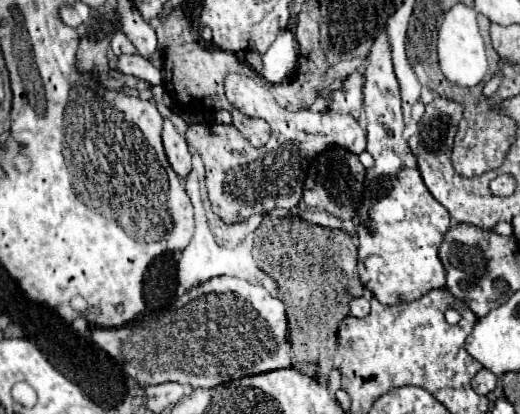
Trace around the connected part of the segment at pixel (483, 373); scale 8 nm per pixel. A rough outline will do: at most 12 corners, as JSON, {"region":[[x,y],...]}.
{"region":[[480,369],[472,379],[478,395],[488,395],[498,385],[496,375]]}

